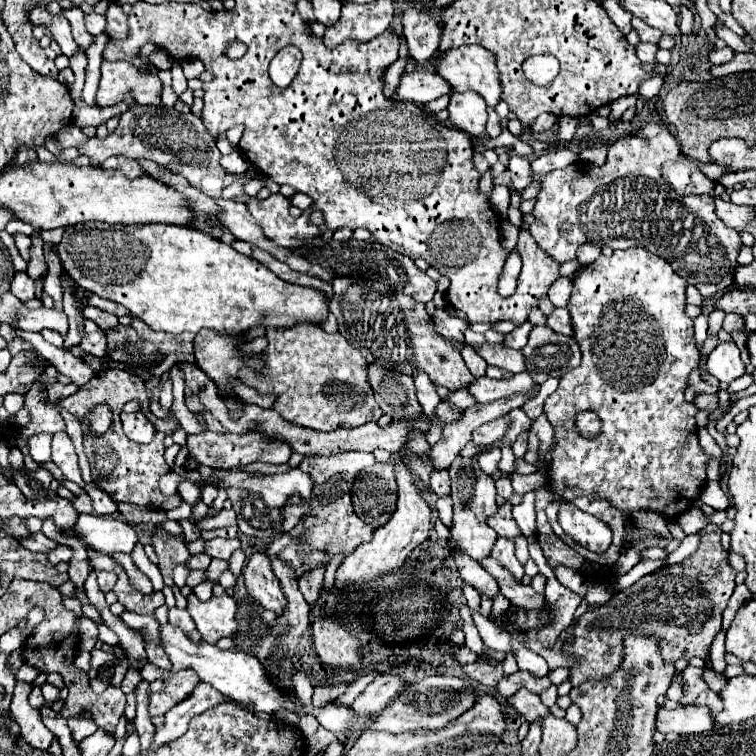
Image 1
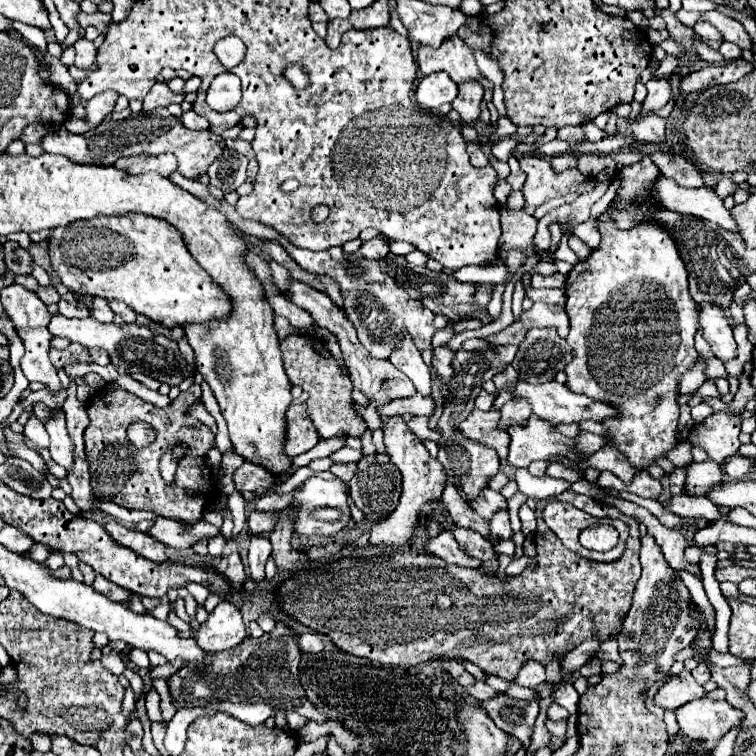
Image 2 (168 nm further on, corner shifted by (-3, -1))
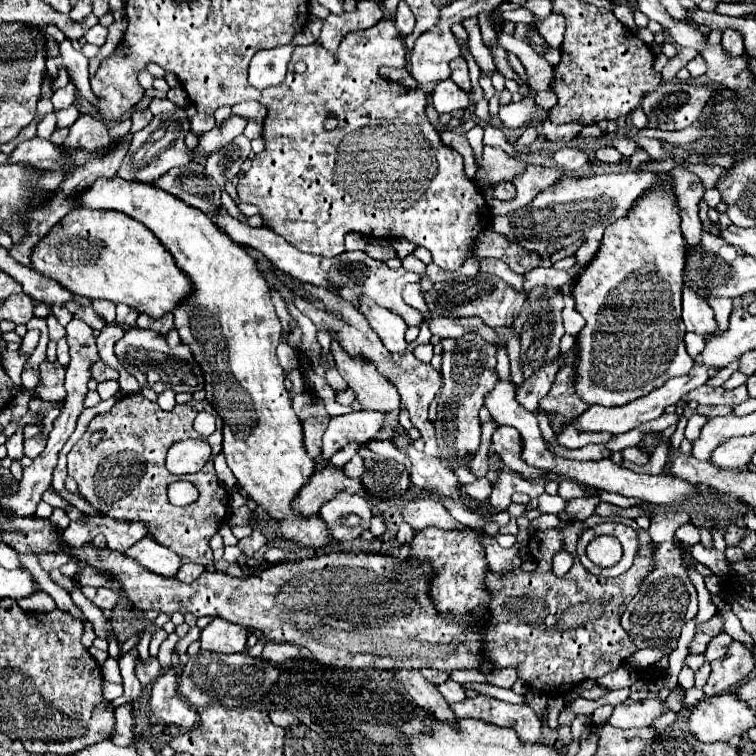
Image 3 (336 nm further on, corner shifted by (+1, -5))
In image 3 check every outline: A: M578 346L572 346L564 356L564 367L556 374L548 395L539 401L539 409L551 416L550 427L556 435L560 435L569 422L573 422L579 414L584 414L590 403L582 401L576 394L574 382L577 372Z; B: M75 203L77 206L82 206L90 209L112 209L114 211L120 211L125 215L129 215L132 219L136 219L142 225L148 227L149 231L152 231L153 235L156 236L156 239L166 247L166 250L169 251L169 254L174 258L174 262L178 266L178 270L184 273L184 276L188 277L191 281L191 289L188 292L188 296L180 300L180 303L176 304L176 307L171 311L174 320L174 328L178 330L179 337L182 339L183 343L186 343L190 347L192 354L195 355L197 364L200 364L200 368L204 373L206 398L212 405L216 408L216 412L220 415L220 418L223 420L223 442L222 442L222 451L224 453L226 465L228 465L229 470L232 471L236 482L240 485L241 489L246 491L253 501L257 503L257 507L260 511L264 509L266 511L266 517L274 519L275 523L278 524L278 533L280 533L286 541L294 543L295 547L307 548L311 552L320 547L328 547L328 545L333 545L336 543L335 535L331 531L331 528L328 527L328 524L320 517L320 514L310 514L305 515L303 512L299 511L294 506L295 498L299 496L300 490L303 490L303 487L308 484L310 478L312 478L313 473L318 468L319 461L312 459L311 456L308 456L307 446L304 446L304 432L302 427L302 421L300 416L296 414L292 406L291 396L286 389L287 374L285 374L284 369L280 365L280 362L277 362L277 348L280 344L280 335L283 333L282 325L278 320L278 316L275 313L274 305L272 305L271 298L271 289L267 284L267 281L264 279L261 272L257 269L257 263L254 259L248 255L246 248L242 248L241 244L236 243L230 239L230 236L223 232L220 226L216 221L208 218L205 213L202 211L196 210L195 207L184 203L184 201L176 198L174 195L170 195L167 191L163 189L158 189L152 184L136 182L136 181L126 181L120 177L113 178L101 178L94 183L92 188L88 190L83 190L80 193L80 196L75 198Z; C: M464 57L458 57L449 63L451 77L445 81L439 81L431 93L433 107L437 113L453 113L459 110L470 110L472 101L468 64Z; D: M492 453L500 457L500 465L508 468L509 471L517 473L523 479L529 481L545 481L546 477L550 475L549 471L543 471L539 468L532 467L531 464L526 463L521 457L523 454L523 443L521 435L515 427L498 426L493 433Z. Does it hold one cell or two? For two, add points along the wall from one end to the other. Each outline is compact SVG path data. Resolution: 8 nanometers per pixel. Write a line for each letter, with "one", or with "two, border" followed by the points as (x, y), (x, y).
A: one
B: one
C: two, border (449, 79), (451, 78), (464, 90), (471, 93)
D: one

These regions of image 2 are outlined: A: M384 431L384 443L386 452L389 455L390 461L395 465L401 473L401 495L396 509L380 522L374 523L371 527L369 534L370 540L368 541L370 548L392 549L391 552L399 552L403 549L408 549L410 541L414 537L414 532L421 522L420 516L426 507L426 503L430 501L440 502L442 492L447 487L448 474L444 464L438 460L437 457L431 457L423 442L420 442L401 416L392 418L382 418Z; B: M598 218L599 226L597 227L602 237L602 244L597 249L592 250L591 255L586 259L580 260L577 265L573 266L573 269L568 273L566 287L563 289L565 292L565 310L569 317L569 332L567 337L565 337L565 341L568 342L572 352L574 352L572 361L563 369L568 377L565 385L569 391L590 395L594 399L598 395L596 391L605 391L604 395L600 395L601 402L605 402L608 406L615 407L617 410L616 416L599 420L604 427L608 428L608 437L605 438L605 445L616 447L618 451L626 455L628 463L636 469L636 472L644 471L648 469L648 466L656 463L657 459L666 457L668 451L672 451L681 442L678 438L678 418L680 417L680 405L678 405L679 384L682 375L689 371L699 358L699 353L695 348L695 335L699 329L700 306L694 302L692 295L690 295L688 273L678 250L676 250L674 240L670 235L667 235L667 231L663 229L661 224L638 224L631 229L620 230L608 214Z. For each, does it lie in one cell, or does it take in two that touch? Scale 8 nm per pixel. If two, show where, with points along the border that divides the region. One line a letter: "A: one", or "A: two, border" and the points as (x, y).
A: one
B: one

